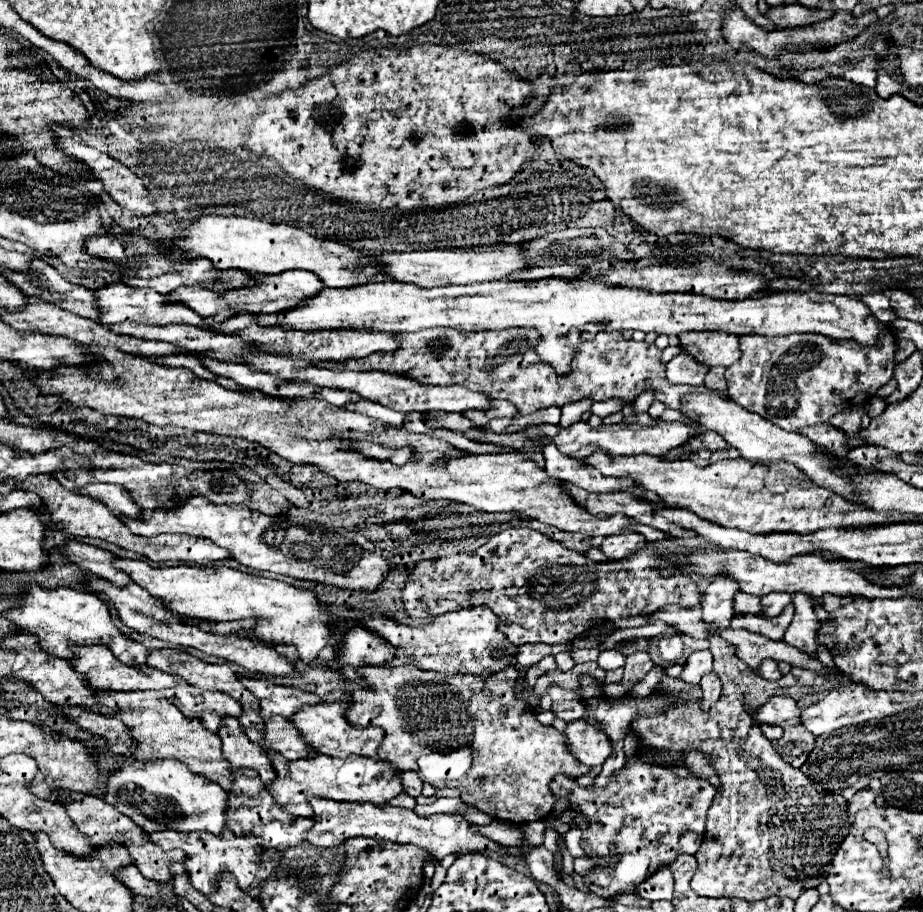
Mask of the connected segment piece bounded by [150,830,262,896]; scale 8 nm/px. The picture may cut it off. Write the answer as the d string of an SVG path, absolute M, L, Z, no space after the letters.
M230 830L222 832L220 836L212 836L210 832L190 832L188 836L184 836L182 832L154 832L154 834L150 834L150 840L156 842L164 850L180 848L182 852L186 852L188 862L184 866L190 872L192 886L206 896L216 892L216 886L218 886L220 878L224 876L224 870L232 872L236 876L240 888L244 892L248 892L252 888L258 866L262 864L262 846L258 844L258 838L254 834L236 836Z

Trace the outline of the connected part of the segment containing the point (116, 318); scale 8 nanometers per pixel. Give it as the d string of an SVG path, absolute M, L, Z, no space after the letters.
M124 282L108 284L100 290L96 290L96 296L100 296L100 308L104 308L104 324L122 324L122 322L142 322L142 324L192 324L192 310L184 304L174 304L166 302L164 296L160 296L156 290L144 290L144 288L134 288Z

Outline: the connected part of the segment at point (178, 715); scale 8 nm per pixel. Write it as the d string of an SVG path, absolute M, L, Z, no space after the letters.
M116 692L114 708L118 708L120 712L112 716L120 718L132 730L132 738L138 744L134 752L136 760L176 758L188 764L192 772L208 776L208 780L220 784L226 792L232 792L232 766L222 756L222 740L218 738L218 734L208 732L200 718L186 718L172 702L154 692Z

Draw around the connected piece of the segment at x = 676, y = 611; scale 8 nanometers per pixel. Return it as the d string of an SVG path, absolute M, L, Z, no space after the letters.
M668 606L660 612L660 620L672 624L684 634L690 634L692 638L706 638L708 636L708 626L702 622L702 612L700 608L694 610L684 610L678 606Z

